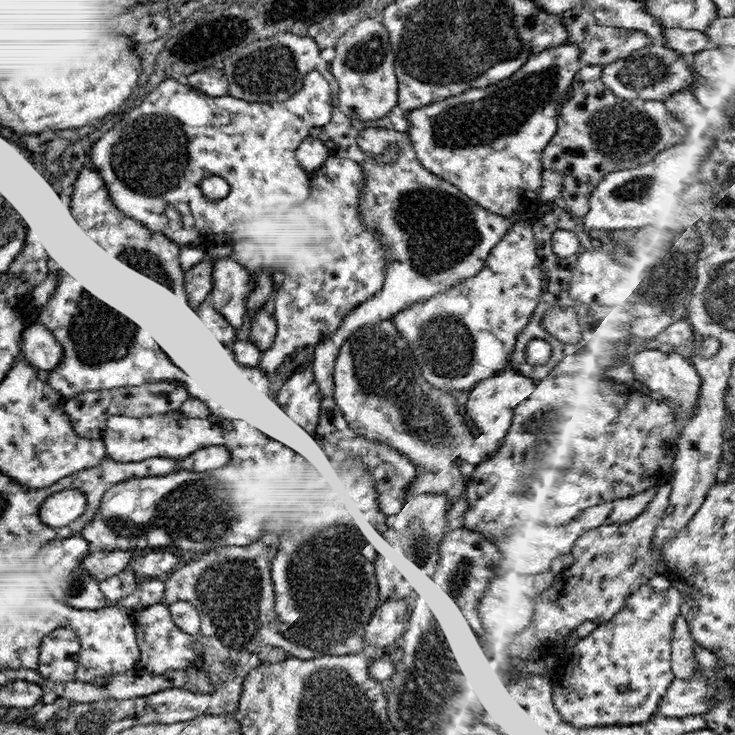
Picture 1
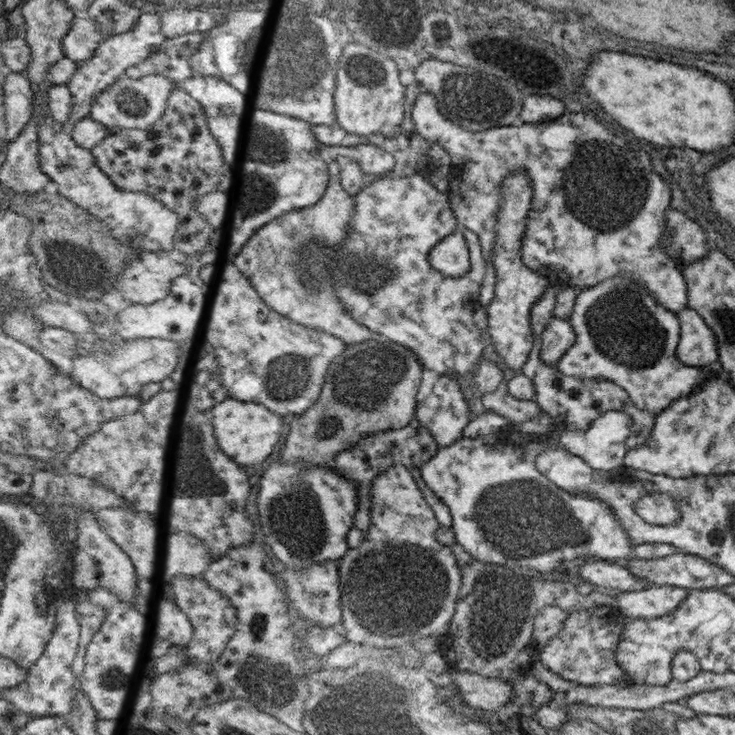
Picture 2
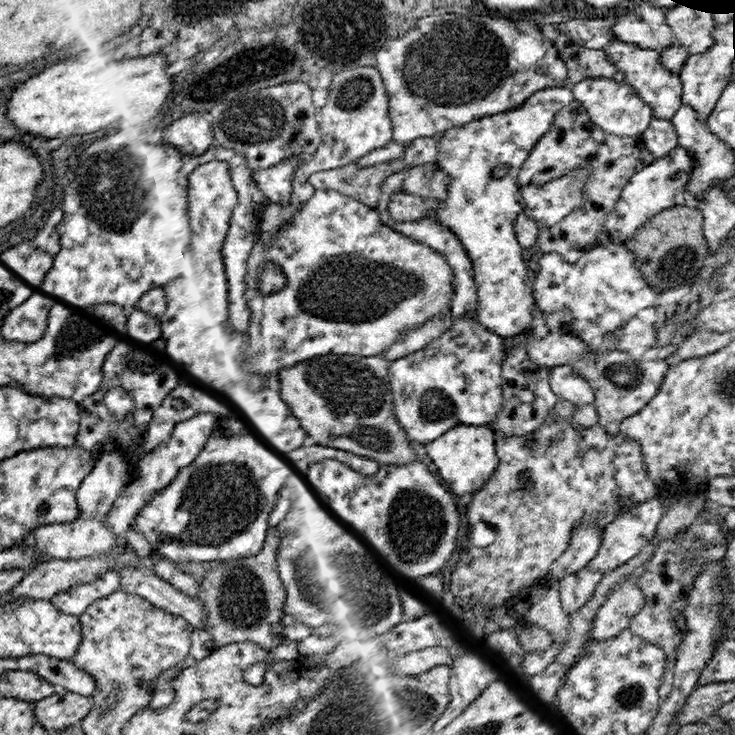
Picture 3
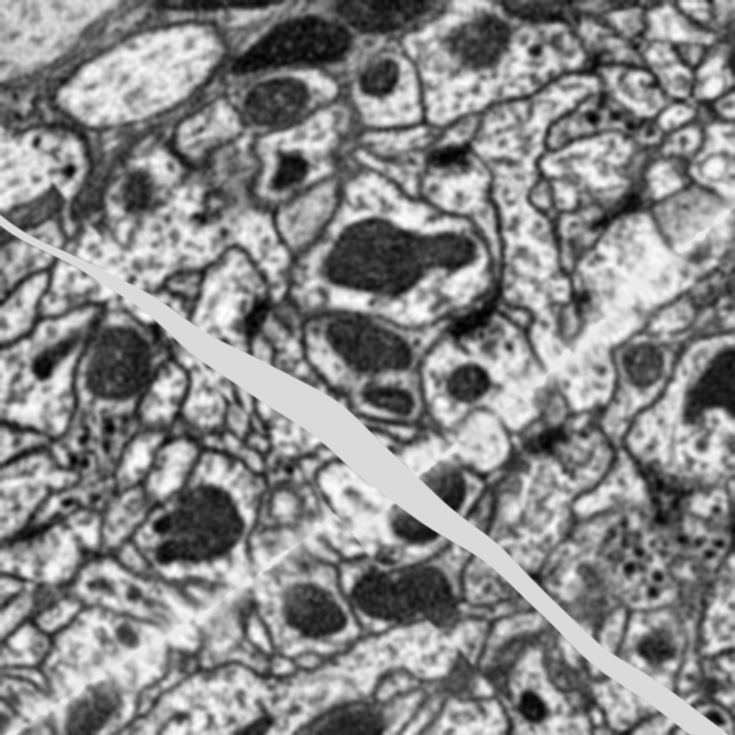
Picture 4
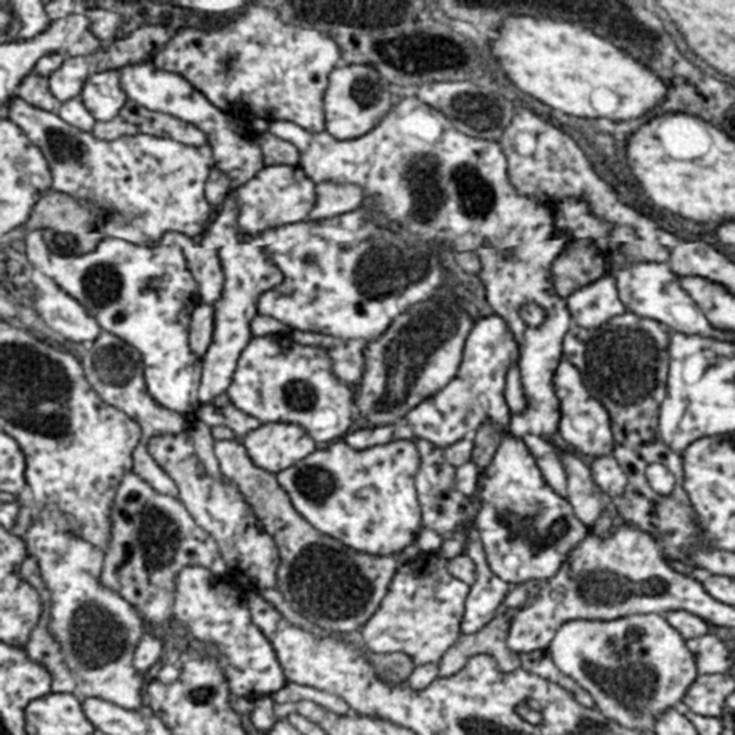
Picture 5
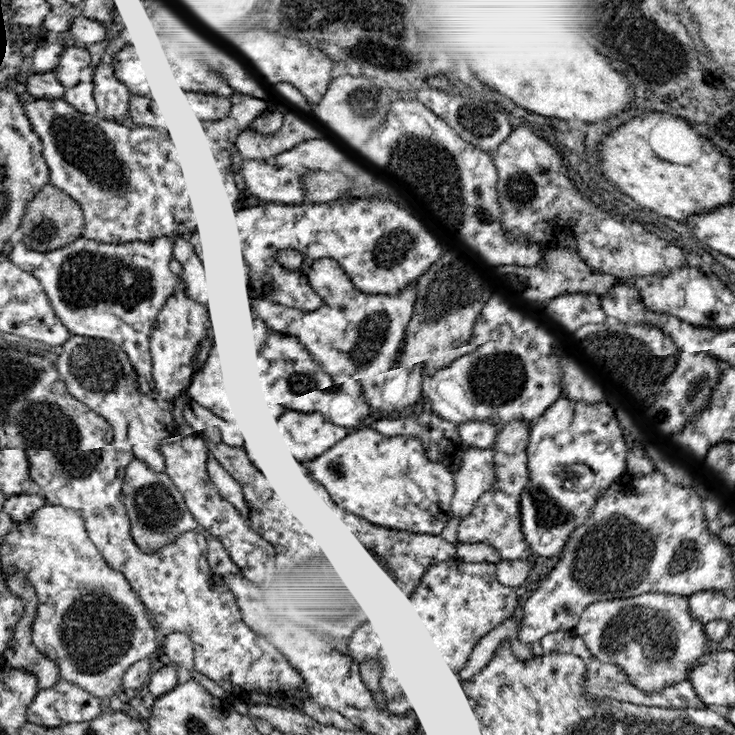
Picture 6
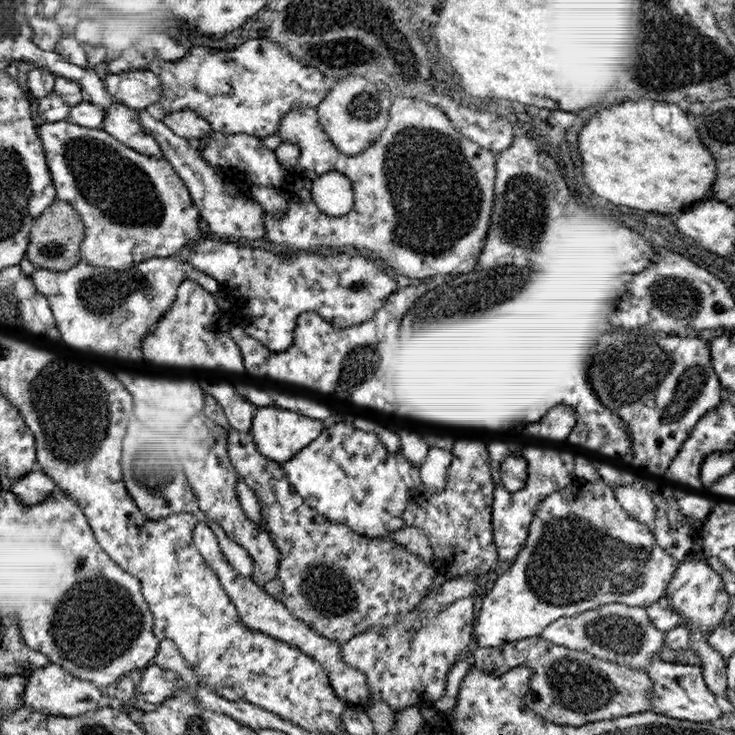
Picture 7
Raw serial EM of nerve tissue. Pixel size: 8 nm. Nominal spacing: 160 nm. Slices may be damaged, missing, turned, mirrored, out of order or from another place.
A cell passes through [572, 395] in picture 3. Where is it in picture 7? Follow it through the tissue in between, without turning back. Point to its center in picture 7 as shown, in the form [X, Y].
[103, 316]

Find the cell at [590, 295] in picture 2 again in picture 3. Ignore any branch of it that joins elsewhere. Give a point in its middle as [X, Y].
[65, 364]

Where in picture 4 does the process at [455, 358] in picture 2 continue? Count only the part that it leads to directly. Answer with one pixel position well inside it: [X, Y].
[383, 255]

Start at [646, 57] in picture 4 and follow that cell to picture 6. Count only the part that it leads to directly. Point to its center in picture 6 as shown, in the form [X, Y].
[75, 60]

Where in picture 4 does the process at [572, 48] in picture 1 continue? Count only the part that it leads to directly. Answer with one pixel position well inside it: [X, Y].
[511, 137]

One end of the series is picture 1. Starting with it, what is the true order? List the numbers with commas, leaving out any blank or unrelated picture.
1, 2, 3, 4, 5, 6, 7

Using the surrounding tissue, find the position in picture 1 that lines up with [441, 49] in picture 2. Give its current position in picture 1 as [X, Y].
[300, 30]

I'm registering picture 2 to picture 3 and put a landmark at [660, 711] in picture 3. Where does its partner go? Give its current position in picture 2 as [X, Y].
[86, 693]

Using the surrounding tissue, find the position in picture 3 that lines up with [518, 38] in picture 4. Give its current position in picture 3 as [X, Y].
[497, 53]

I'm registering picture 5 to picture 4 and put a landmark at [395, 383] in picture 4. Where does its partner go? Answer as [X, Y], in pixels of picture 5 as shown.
[375, 394]

